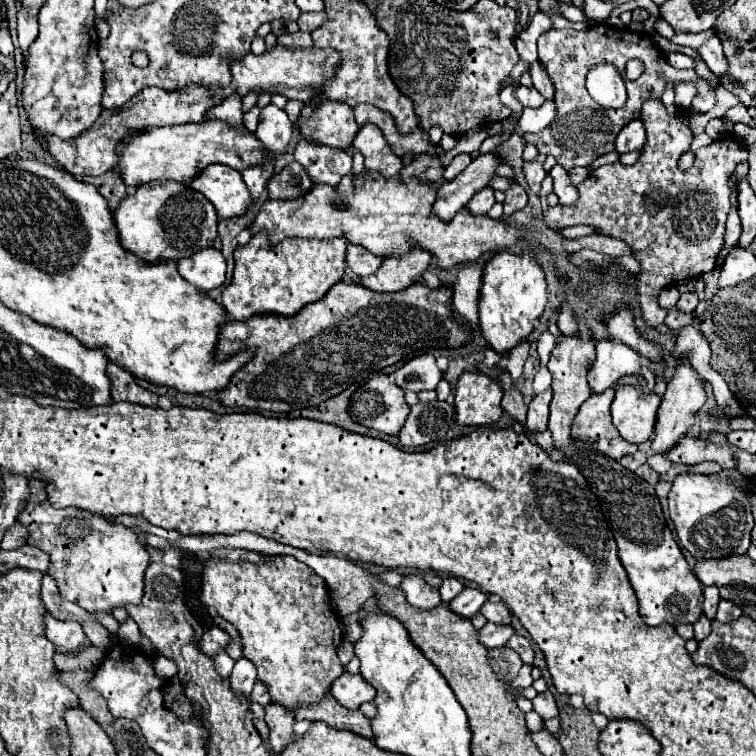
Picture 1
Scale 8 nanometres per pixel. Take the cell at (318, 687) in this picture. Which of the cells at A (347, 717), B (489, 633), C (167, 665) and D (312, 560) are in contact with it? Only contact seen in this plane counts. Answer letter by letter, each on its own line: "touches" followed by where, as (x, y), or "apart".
A: touches (312, 704)
B: apart
C: apart
D: touches (325, 583)

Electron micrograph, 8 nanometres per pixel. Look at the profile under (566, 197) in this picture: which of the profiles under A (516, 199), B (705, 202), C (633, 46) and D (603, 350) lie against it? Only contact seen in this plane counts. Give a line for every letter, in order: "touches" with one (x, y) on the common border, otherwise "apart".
A: apart
B: touches (575, 200)
C: touches (563, 166)
D: apart

